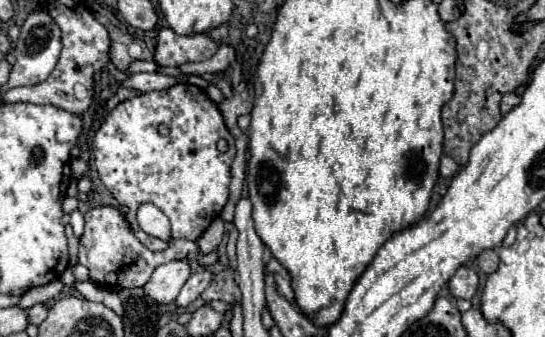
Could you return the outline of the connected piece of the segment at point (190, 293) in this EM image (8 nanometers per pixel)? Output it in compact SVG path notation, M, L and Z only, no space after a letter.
M200 269L198 273L194 273L194 275L186 281L186 285L182 287L182 291L180 291L176 303L178 303L180 307L188 307L188 305L190 305L192 301L196 301L196 299L200 297L200 293L210 285L212 277L214 277L214 273L208 271L208 269Z

